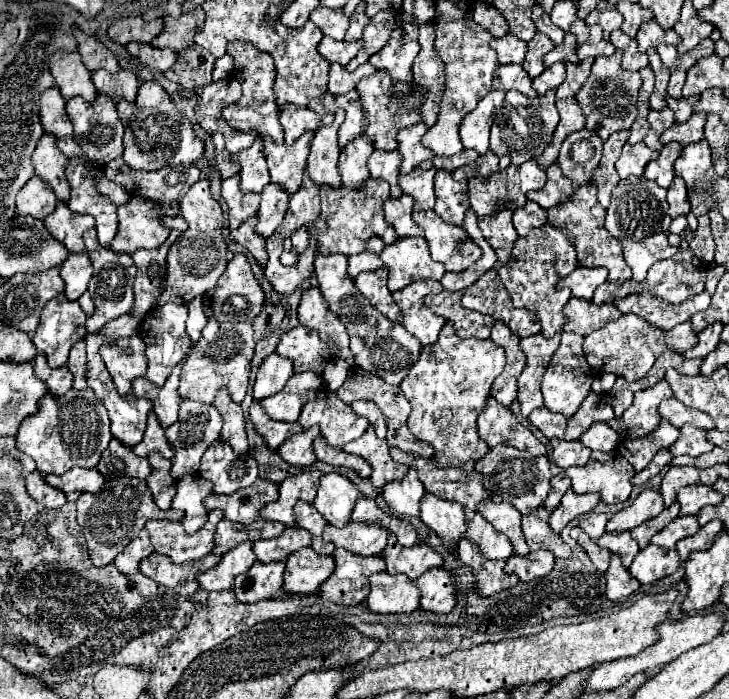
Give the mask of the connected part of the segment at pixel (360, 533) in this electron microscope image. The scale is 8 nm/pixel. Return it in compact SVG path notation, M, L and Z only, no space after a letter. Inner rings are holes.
M349 522L343 528L335 528L331 524L325 526L323 540L333 542L337 548L345 548L353 554L361 556L373 556L381 554L387 544L387 528L381 528L379 524L361 524L361 522Z

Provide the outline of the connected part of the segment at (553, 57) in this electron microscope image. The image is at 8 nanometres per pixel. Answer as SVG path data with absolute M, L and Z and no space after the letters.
M566 32L561 46L555 47L551 52L549 52L544 58L544 64L549 67L553 62L571 62L574 64L579 63L577 57L577 40L576 37Z

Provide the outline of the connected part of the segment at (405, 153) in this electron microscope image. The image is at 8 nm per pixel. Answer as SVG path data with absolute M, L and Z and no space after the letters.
M415 124L409 128L403 128L397 134L397 142L399 142L399 152L403 156L403 164L401 164L401 174L411 172L411 168L415 168L417 164L421 164L423 160L433 160L435 154L433 150L425 148L421 144L421 136L427 132L425 124Z

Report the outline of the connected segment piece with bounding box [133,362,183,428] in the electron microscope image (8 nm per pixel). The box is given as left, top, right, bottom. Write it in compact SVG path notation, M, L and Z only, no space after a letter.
M183 362L177 364L177 368L171 372L169 380L163 386L157 386L157 384L149 382L147 378L137 378L133 382L133 394L153 402L153 412L157 414L163 428L177 422L177 410L179 410L179 402L181 402L181 396L177 392L181 366L183 366Z

